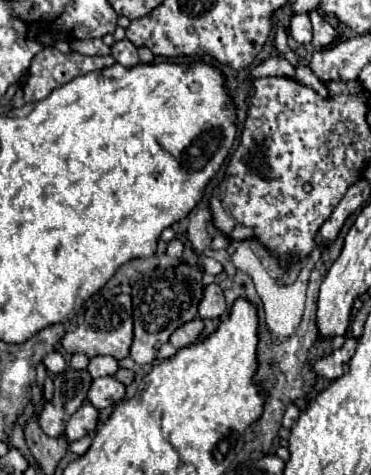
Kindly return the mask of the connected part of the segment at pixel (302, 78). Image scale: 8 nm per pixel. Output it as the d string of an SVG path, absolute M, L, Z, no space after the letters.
M302 65L302 67L296 69L296 79L298 79L302 85L314 87L314 91L318 91L320 95L326 95L326 89L320 85L320 81L310 75L310 67L308 67L308 65Z

